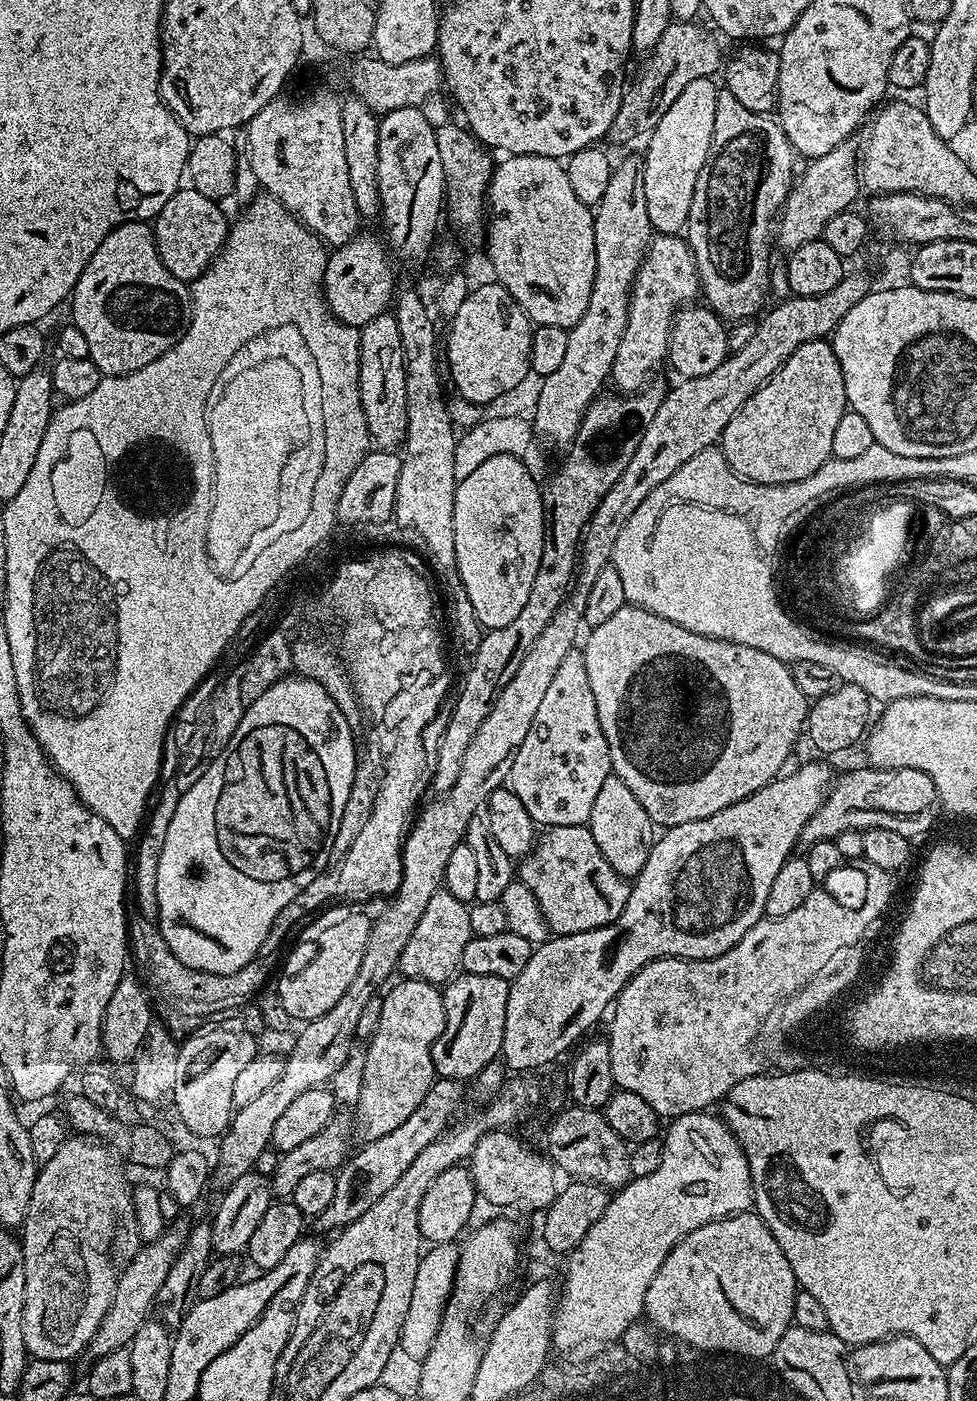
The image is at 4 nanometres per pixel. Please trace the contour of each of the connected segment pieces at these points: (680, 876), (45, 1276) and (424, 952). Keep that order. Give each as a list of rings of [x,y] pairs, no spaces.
[[[804,764],[801,768],[796,768],[792,773],[790,772],[772,780],[766,786],[762,786],[757,792],[751,792],[744,800],[739,800],[722,810],[718,810],[718,814],[710,814],[710,818],[698,818],[694,822],[682,822],[678,826],[661,831],[661,836],[659,833],[658,839],[653,843],[650,854],[646,858],[646,866],[642,866],[642,870],[631,881],[626,906],[622,910],[622,914],[618,914],[614,923],[569,936],[553,935],[543,944],[537,944],[533,947],[530,962],[526,962],[522,974],[518,974],[518,978],[511,980],[508,985],[506,1030],[504,1031],[504,1047],[502,1049],[502,1064],[505,1069],[511,1070],[513,1068],[516,1071],[513,1073],[528,1074],[531,1073],[528,1072],[531,1068],[544,1068],[547,1064],[554,1063],[583,1032],[590,1031],[603,1018],[604,1011],[607,1008],[609,1011],[613,1007],[616,997],[632,981],[632,976],[638,974],[638,970],[642,970],[650,962],[665,960],[665,958],[678,958],[679,960],[718,958],[722,954],[726,954],[726,950],[733,948],[744,937],[746,930],[750,930],[760,920],[765,919],[764,907],[766,906],[766,898],[770,895],[770,886],[774,882],[774,877],[778,875],[778,870],[782,870],[782,866],[793,855],[794,849],[792,847],[797,847],[806,822],[810,822],[812,815],[824,804],[825,795],[834,780],[831,770],[824,764]]]
[[[68,1138],[50,1162],[39,1165],[28,1213],[22,1225],[26,1270],[22,1334],[26,1337],[26,1350],[31,1359],[72,1362],[79,1352],[87,1349],[114,1298],[118,1278],[142,1247],[134,1215],[134,1200],[115,1162],[113,1153],[105,1145],[91,1138]]]
[[[443,888],[435,892],[402,952],[399,971],[403,977],[429,981],[438,986],[457,975],[462,952],[473,936],[468,909]]]

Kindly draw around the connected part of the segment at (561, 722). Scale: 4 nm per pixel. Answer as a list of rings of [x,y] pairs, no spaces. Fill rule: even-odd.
[[[574,650],[562,658],[538,705],[530,734],[526,734],[512,763],[510,787],[537,825],[548,828],[587,825],[598,789],[610,775],[613,775],[610,746],[598,722],[598,706],[594,706],[584,653]]]

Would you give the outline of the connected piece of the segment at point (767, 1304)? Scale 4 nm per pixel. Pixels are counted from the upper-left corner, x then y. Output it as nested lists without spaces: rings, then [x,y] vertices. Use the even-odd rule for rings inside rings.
[[[749,1210],[698,1226],[698,1230],[683,1236],[668,1251],[666,1262],[662,1262],[656,1277],[650,1282],[650,1290],[646,1290],[644,1316],[652,1319],[651,1323],[665,1337],[675,1338],[692,1349],[708,1354],[727,1353],[737,1358],[768,1358],[774,1346],[778,1346],[778,1338],[782,1338],[792,1324],[792,1303],[797,1291],[794,1270],[790,1270],[782,1246],[778,1246],[762,1218]]]

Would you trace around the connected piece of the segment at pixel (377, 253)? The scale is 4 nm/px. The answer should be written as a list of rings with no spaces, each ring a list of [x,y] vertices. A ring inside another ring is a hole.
[[[364,234],[357,235],[349,244],[339,245],[328,258],[324,275],[324,298],[328,301],[328,309],[351,328],[361,329],[376,316],[385,315],[393,303],[394,291],[392,292],[392,268],[388,265],[388,256],[384,253],[383,246],[371,244]]]

